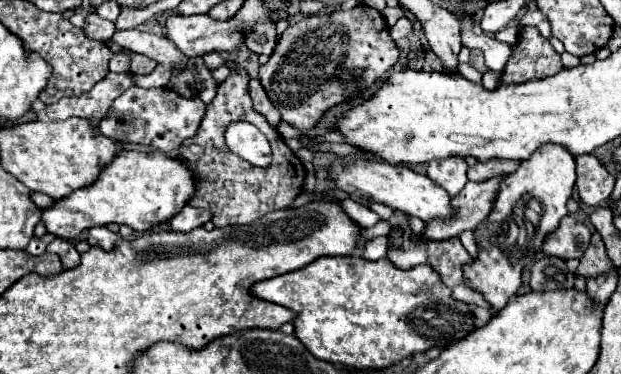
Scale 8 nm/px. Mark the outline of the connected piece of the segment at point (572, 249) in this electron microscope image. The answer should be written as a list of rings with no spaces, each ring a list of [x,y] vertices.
[[[567,216],[567,218],[561,218],[557,230],[545,236],[543,252],[547,256],[559,256],[563,260],[581,258],[589,238],[591,238],[589,228],[577,222],[573,216]]]

